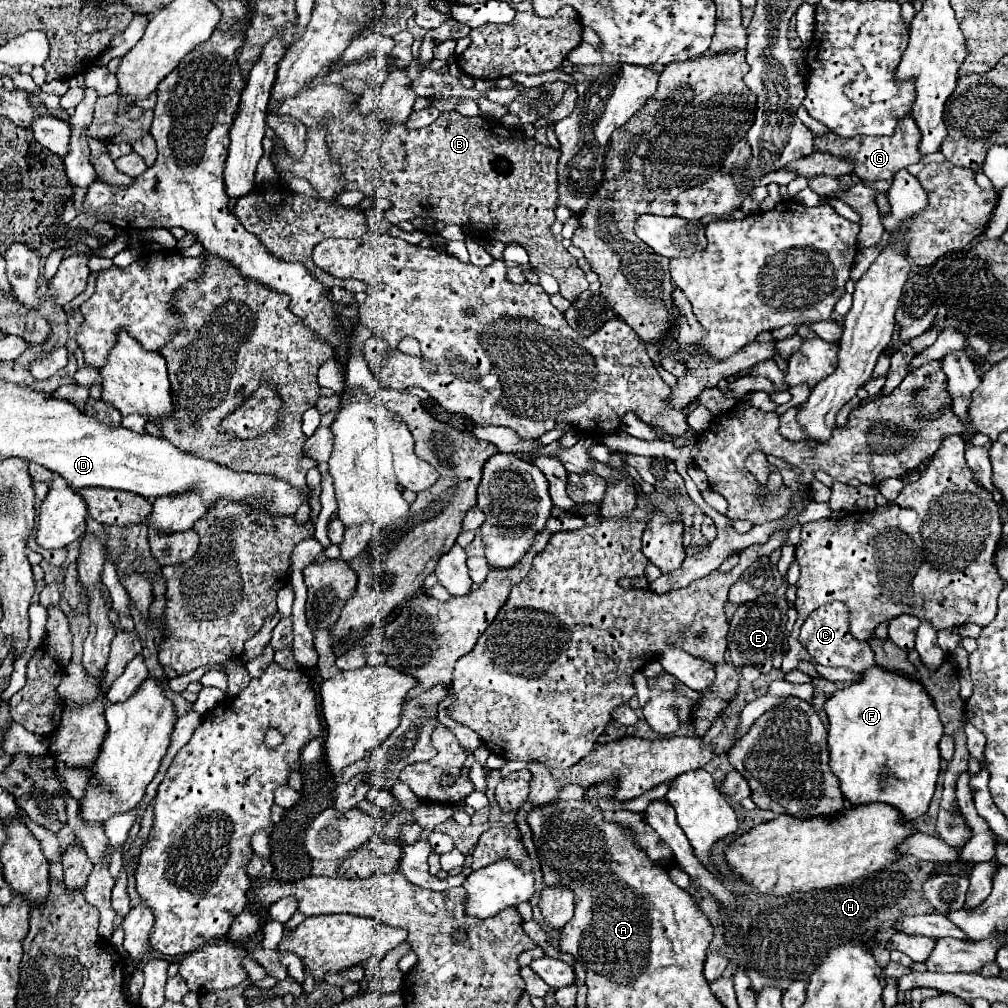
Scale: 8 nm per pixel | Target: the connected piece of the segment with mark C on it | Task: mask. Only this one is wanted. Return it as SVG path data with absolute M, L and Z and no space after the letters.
M832 602L832 604L826 604L818 610L814 610L808 620L802 624L802 630L800 630L800 642L802 646L810 652L810 656L814 656L818 660L818 664L822 666L844 666L852 672L864 672L868 670L870 666L874 666L874 654L872 654L872 648L868 642L858 642L850 636L850 630L848 630L848 608L846 604L842 602Z

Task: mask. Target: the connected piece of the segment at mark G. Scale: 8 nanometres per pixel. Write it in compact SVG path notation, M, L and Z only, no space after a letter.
M904 116L898 126L896 126L896 132L892 136L866 136L866 138L850 138L850 140L844 140L840 136L834 136L834 132L828 132L826 136L822 138L816 138L814 140L814 148L818 152L830 152L830 154L840 154L840 156L850 156L854 162L856 162L856 168L854 168L854 174L858 178L866 178L870 182L874 180L890 180L894 178L894 174L910 164L918 164L922 160L922 154L918 150L918 144L920 144L920 130L916 126L916 122L910 118L910 116Z

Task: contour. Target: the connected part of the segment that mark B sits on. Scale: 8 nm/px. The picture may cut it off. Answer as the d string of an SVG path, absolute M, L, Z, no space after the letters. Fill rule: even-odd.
M316 84L316 86L308 86L306 90L302 90L298 96L290 98L290 100L282 100L282 104L274 110L274 114L290 114L294 118L298 118L308 130L312 128L320 128L320 124L326 124L326 132L328 132L328 148L330 148L330 158L334 162L340 164L342 168L342 180L344 180L344 190L358 190L362 192L364 196L374 196L374 198L388 198L390 200L390 208L384 212L384 218L398 226L400 222L404 220L414 220L416 216L420 218L432 218L432 220L438 220L438 222L444 222L444 224L456 224L456 226L462 226L468 234L476 236L476 238L490 238L490 240L498 240L498 242L512 242L512 238L516 238L524 250L528 252L530 256L530 264L536 268L536 270L544 270L548 274L552 274L558 284L560 284L560 294L574 304L574 300L578 300L578 296L588 290L588 282L586 282L586 274L584 270L578 266L576 258L570 256L570 252L562 246L562 242L558 242L550 230L550 226L554 224L556 216L554 216L554 206L556 206L556 200L558 200L558 172L556 172L556 166L558 166L558 158L560 158L560 150L556 148L550 148L550 146L544 146L544 144L538 144L534 138L526 138L522 134L522 130L516 130L516 128L504 128L502 124L496 124L496 122L488 122L488 118L482 118L482 116L476 116L476 118L466 118L454 110L450 112L442 112L430 126L424 126L424 128L418 128L418 130L408 130L404 122L386 122L386 120L380 120L378 112L372 112L370 116L362 116L358 112L358 96L352 94L350 90L346 92L346 88L342 86L332 86L332 84ZM496 160L506 160L510 164L508 170L496 170Z

